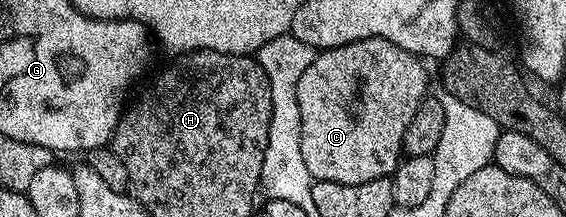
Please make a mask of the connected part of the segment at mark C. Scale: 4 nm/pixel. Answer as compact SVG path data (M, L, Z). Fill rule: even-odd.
M368 37L352 41L346 45L340 45L334 49L323 49L316 54L314 61L298 83L299 112L302 115L301 150L303 151L303 163L307 163L307 171L313 176L314 181L330 181L331 183L371 183L371 179L392 178L397 170L397 164L403 160L403 135L407 135L407 127L415 111L419 111L419 103L427 95L425 89L429 85L429 77L425 74L426 62L415 53L403 51L395 43L391 43L382 37Z

